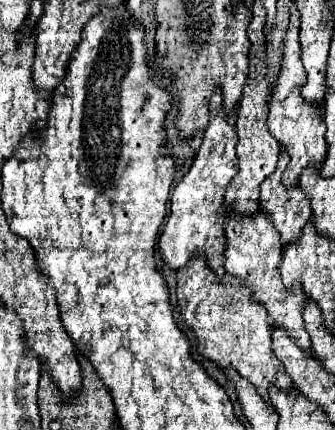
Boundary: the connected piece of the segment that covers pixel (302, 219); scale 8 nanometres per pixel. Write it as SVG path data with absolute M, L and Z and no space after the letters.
M281 149L277 169L261 183L261 199L259 199L259 205L271 215L271 221L277 227L283 245L297 239L303 225L307 225L311 219L309 197L303 193L303 189L299 185L287 189L281 183L281 175L287 163L289 155L285 155L285 151Z

